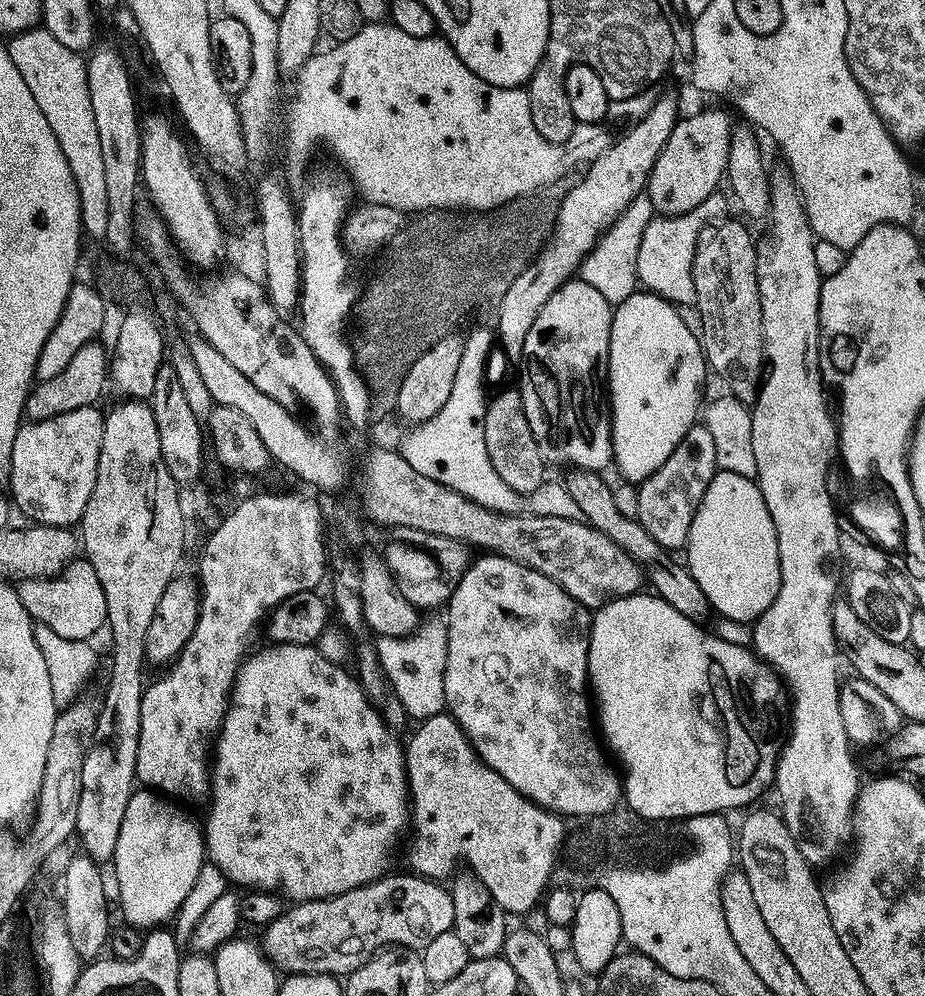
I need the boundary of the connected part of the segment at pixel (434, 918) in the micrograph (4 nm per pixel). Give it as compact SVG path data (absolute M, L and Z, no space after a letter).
M389 874L365 888L355 888L329 900L305 900L289 907L263 929L265 956L273 968L284 974L347 978L385 945L411 945L412 928L425 932L428 938L453 931L451 891L435 884L435 879L411 875Z

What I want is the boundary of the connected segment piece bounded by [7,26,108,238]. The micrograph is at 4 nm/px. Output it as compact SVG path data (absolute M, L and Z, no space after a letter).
M33 26L24 32L15 33L7 41L10 62L14 62L18 74L26 82L38 110L50 122L66 162L70 162L70 174L78 186L80 203L80 226L85 237L102 238L106 234L108 199L106 198L106 166L102 162L102 146L98 143L98 126L94 126L94 106L90 106L88 65L77 49L62 46L54 34L42 26Z

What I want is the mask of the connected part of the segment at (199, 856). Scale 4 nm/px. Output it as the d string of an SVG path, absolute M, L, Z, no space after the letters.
M140 788L133 791L124 812L112 859L125 923L141 930L165 925L162 923L171 921L176 916L206 863L206 838L203 829L199 829L192 819L172 810L166 803L168 802L151 789Z

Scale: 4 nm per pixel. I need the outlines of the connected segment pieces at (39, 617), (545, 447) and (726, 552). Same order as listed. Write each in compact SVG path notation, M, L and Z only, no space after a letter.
M79 558L67 565L64 571L55 578L47 580L21 580L18 584L20 601L32 615L36 624L45 624L61 638L91 641L91 636L99 628L105 627L108 619L106 594L94 566L86 558Z
M569 278L564 281L563 286L554 294L550 294L550 298L546 302L546 306L542 306L542 310L538 310L538 318L534 318L534 326L530 326L530 334L526 334L526 346L524 347L524 355L522 357L522 365L524 364L524 377L518 383L518 391L522 398L522 406L526 414L526 422L530 422L530 430L534 434L534 438L538 442L538 446L544 452L545 461L556 464L572 464L573 469L586 468L589 470L604 470L604 467L613 463L612 454L612 422L610 419L610 404L606 399L606 392L602 385L605 383L608 375L608 351L610 350L610 330L612 329L612 313L613 305L609 304L606 298L602 298L598 294L598 290L594 290L593 286L587 284L586 281L579 278Z
M717 471L716 477L710 482L710 486L706 486L706 494L702 498L702 502L698 506L698 510L694 514L694 522L690 526L690 534L686 545L686 553L688 552L688 560L686 559L686 567L691 572L692 577L698 582L698 586L702 586L702 594L706 594L708 603L713 613L719 614L726 619L741 620L745 622L755 622L759 620L760 615L767 610L774 602L774 598L780 589L780 559L778 558L778 538L774 530L774 522L770 518L770 510L766 510L766 502L760 493L760 486L751 476L743 476L742 474L734 474L733 472Z

